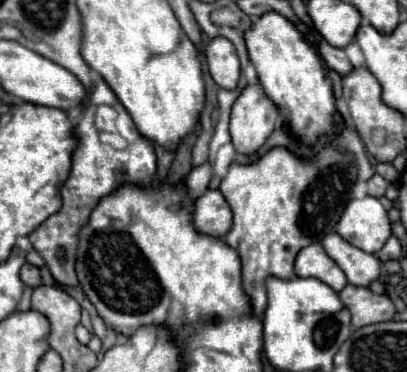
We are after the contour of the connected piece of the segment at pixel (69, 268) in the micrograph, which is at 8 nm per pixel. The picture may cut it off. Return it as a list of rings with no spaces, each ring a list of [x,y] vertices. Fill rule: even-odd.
[[[99,78],[97,84],[93,86],[93,92],[89,94],[89,106],[91,110],[83,110],[83,118],[79,120],[79,124],[75,126],[75,138],[77,138],[77,146],[73,150],[73,166],[71,166],[71,174],[67,178],[67,182],[61,188],[61,196],[63,196],[63,206],[57,214],[49,216],[37,230],[33,230],[29,234],[29,240],[33,244],[33,248],[45,258],[45,264],[49,266],[53,278],[59,284],[67,284],[73,286],[77,284],[77,276],[75,276],[75,250],[77,250],[77,234],[79,228],[87,222],[91,210],[95,208],[95,204],[107,196],[113,188],[125,184],[125,182],[133,182],[133,184],[143,184],[149,186],[155,180],[155,172],[157,172],[157,158],[155,158],[155,150],[149,138],[145,138],[143,134],[139,134],[137,126],[133,124],[129,112],[125,110],[125,106],[119,102],[119,98],[115,96],[115,92],[109,88],[109,84]],[[107,104],[117,108],[117,112],[121,112],[121,128],[123,128],[123,138],[129,142],[129,146],[125,150],[115,150],[113,146],[105,146],[107,150],[101,150],[99,146],[99,136],[97,136],[97,128],[93,124],[93,116],[95,116],[95,108]],[[59,250],[63,250],[65,254],[59,256]]]

